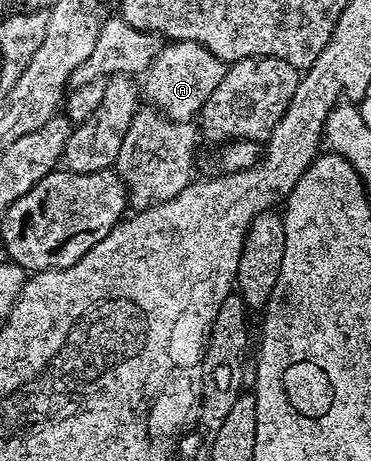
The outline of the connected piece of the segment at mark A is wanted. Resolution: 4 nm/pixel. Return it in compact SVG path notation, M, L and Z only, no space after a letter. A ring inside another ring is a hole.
M177 40L160 47L155 61L145 73L145 96L163 115L176 122L191 122L202 113L209 94L221 86L221 78L226 74L228 65L218 60L205 46L197 42ZM195 116L195 117L194 117Z

